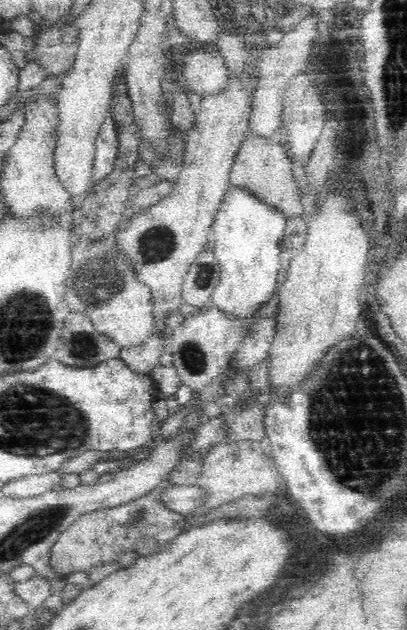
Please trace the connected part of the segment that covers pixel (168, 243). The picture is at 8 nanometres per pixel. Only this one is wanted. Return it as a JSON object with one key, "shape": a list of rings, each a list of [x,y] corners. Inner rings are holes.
{"shape":[[[242,68],[241,70],[232,70],[229,71],[227,75],[227,80],[224,82],[224,85],[221,87],[219,92],[212,92],[209,94],[204,94],[203,96],[194,96],[195,101],[195,120],[193,128],[186,135],[186,143],[184,143],[183,147],[183,168],[180,172],[176,186],[174,191],[165,197],[163,201],[160,201],[156,206],[150,207],[148,210],[137,211],[136,215],[128,222],[127,227],[124,227],[122,231],[116,234],[117,243],[120,246],[120,249],[124,247],[126,251],[128,251],[128,255],[130,255],[130,259],[134,261],[134,265],[136,265],[136,271],[138,271],[138,275],[142,282],[144,282],[147,286],[150,286],[150,290],[152,290],[152,303],[153,303],[153,312],[155,313],[155,319],[157,322],[156,329],[158,332],[163,333],[166,328],[166,317],[168,317],[168,313],[174,313],[174,311],[178,312],[178,306],[182,305],[180,290],[182,277],[184,277],[188,271],[189,265],[194,262],[194,259],[200,255],[204,250],[206,250],[206,245],[210,239],[209,229],[212,227],[212,223],[214,217],[216,217],[216,211],[220,206],[221,200],[224,199],[225,191],[228,191],[228,187],[230,187],[230,166],[232,165],[232,158],[234,154],[238,151],[241,139],[248,135],[249,131],[249,123],[250,123],[250,113],[252,113],[252,95],[254,95],[254,91],[256,91],[256,87],[258,87],[258,76],[256,76],[256,72],[252,70],[252,68]]]}

